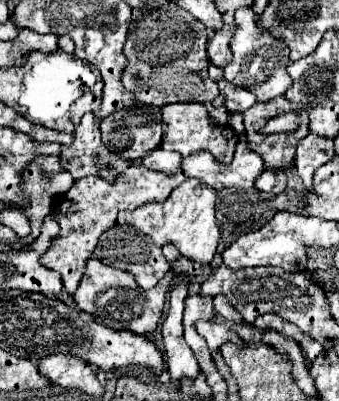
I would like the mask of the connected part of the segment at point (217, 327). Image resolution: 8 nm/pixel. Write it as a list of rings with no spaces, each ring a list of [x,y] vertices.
[[[199,322],[197,328],[199,328],[199,334],[203,334],[203,338],[207,340],[207,346],[209,346],[211,352],[217,352],[219,346],[225,344],[225,342],[233,342],[233,344],[241,344],[243,346],[243,340],[231,328],[227,328],[225,324]]]

